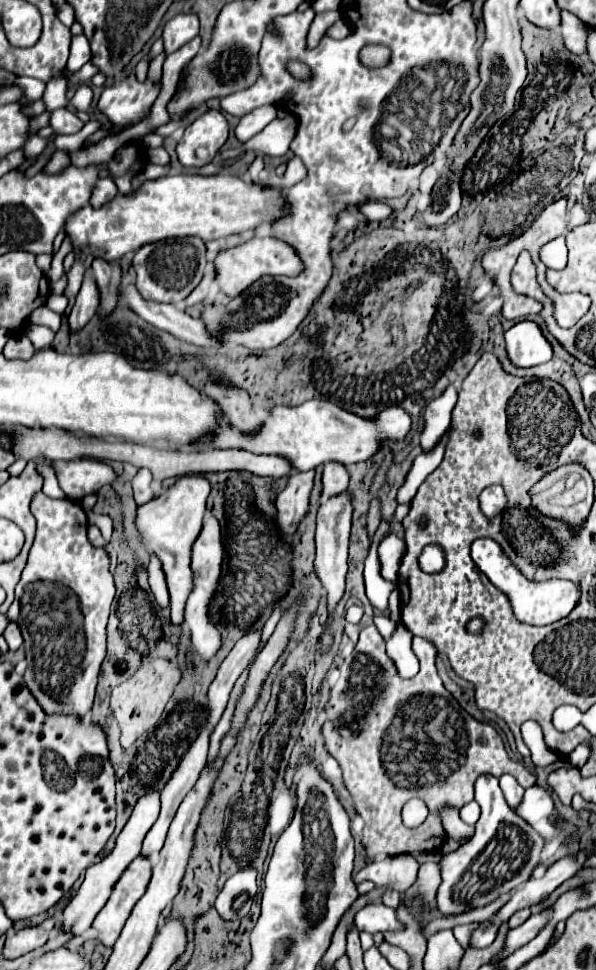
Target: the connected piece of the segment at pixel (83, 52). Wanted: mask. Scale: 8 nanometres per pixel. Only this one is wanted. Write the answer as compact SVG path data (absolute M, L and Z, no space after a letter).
M84 35L72 37L72 45L70 45L70 59L68 59L68 69L70 71L78 71L84 63L90 61L90 45L88 39Z

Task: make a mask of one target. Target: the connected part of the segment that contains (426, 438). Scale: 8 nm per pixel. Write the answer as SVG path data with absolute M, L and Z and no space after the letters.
M450 385L446 387L446 391L432 399L430 403L426 403L424 407L424 413L422 413L422 419L424 419L424 427L422 427L422 433L420 433L420 445L422 449L432 449L438 439L446 433L446 429L450 427L450 413L456 405L456 387Z

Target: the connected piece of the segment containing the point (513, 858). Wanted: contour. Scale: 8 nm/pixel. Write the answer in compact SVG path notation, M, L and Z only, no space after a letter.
M480 775L474 783L474 799L482 807L474 837L454 853L442 859L442 885L438 887L438 909L442 913L460 913L470 907L484 907L502 893L518 891L538 865L538 833L514 815L498 787L494 775Z

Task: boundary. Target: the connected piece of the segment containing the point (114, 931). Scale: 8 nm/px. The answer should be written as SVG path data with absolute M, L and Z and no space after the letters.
M136 857L116 881L108 903L102 907L98 917L94 919L92 927L98 931L98 941L104 947L112 947L130 917L130 909L138 903L138 897L146 891L146 881L150 881L150 859Z

